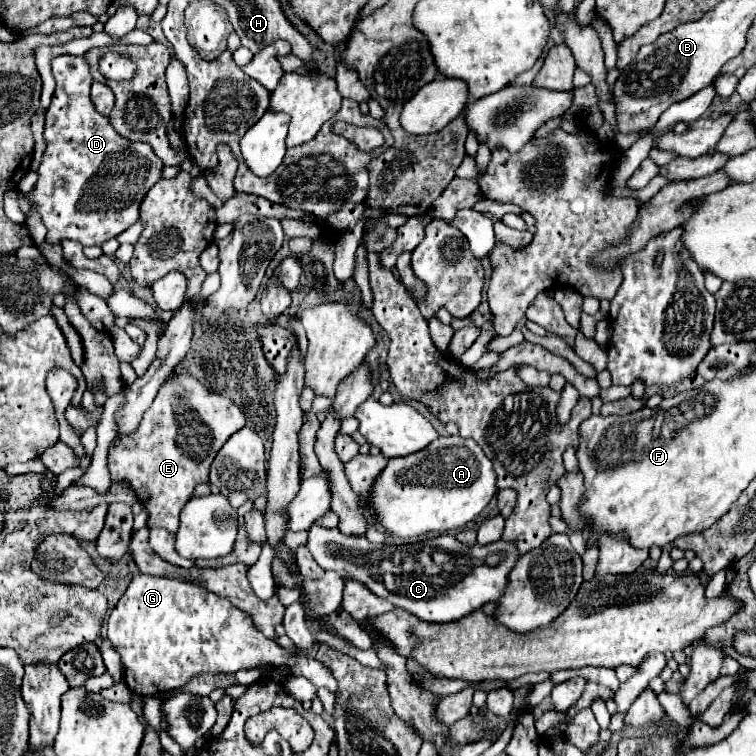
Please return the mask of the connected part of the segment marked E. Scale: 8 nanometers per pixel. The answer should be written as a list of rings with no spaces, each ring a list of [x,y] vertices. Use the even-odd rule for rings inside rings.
[[[173,372],[159,394],[155,396],[153,404],[143,414],[135,434],[127,434],[123,442],[113,442],[109,446],[109,472],[113,482],[127,480],[137,494],[137,500],[147,508],[149,528],[165,528],[171,534],[179,528],[179,512],[183,510],[185,502],[191,498],[197,484],[209,480],[209,466],[219,452],[219,448],[227,442],[227,438],[245,426],[245,416],[229,398],[207,390],[195,376],[191,374],[177,374]]]

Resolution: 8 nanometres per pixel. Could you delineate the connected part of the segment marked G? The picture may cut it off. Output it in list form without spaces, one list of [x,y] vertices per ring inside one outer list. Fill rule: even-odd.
[[[135,574],[109,616],[107,638],[121,654],[125,684],[139,696],[159,696],[161,692],[177,690],[197,674],[235,674],[259,666],[285,668],[289,676],[303,676],[313,686],[325,686],[337,694],[337,680],[323,662],[269,640],[251,622],[249,614],[187,580]]]

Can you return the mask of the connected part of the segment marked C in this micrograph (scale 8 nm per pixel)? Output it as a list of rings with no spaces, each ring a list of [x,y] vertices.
[[[319,524],[311,526],[307,548],[309,548],[309,544],[311,544],[311,554],[313,554],[315,562],[323,570],[335,570],[335,572],[339,572],[339,576],[349,574],[351,580],[365,584],[377,596],[381,596],[381,598],[389,600],[391,604],[415,614],[417,618],[421,618],[425,622],[459,620],[459,618],[483,608],[487,602],[499,600],[503,596],[503,590],[507,588],[507,574],[511,572],[511,566],[515,566],[515,562],[521,556],[517,546],[513,542],[507,542],[507,540],[497,540],[497,542],[491,542],[485,546],[481,546],[481,544],[467,546],[451,534],[441,534],[437,538],[419,540],[413,544],[377,546],[377,544],[369,544],[367,538],[343,536],[337,528],[327,530],[327,528],[321,528]]]

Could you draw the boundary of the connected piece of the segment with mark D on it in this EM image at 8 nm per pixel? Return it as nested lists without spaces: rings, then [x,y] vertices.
[[[60,55],[51,60],[53,76],[57,80],[57,88],[51,100],[51,106],[47,110],[45,120],[45,144],[47,150],[43,154],[43,162],[37,170],[39,180],[31,196],[25,196],[31,204],[39,204],[39,214],[43,222],[47,224],[47,242],[59,244],[61,240],[77,240],[83,246],[101,246],[109,238],[115,238],[117,234],[125,232],[129,226],[133,226],[139,220],[139,204],[145,198],[145,194],[161,180],[163,162],[151,146],[143,142],[131,142],[115,132],[115,128],[109,124],[109,118],[101,116],[91,98],[89,88],[93,84],[93,78],[89,74],[89,66],[79,56]]]

